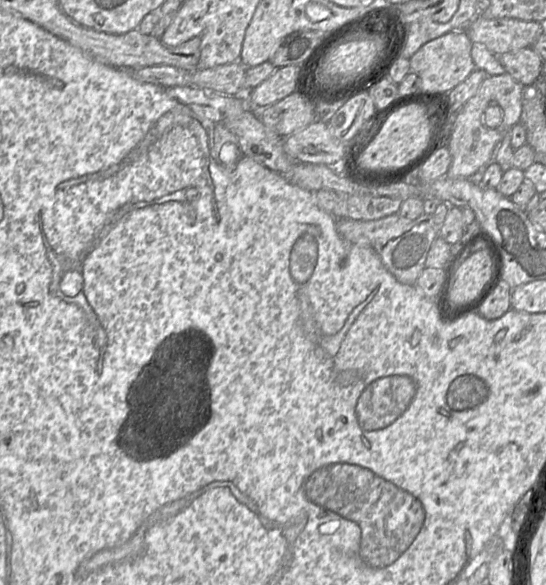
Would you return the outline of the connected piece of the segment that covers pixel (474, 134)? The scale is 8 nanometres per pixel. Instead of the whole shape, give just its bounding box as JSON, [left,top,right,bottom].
[446,72,523,178]

